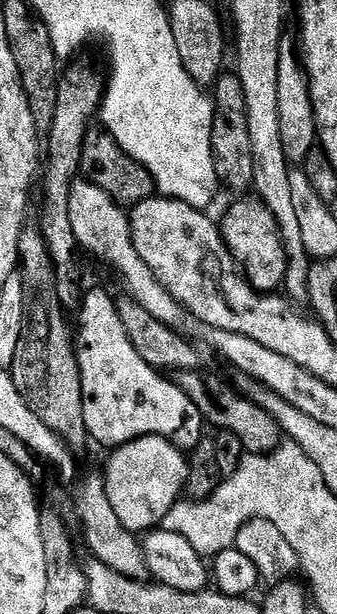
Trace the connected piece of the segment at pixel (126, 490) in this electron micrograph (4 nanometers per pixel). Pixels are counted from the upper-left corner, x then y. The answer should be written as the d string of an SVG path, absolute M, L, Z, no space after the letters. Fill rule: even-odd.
M138 437L117 446L111 453L114 454L106 465L104 480L112 511L116 511L127 531L135 535L159 528L168 511L183 496L187 454L163 437Z

